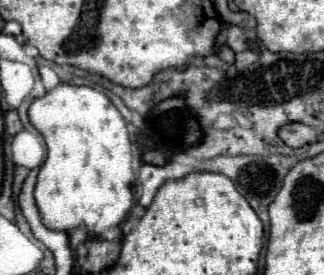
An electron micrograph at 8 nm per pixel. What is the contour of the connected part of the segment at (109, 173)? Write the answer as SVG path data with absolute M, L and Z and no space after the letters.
M59 83L55 89L47 91L43 97L33 99L29 107L31 125L43 135L47 143L47 161L39 169L35 201L43 223L49 229L71 231L85 223L91 235L101 235L105 229L117 227L133 207L133 153L127 133L127 123L111 99L93 87L77 87L69 83Z

